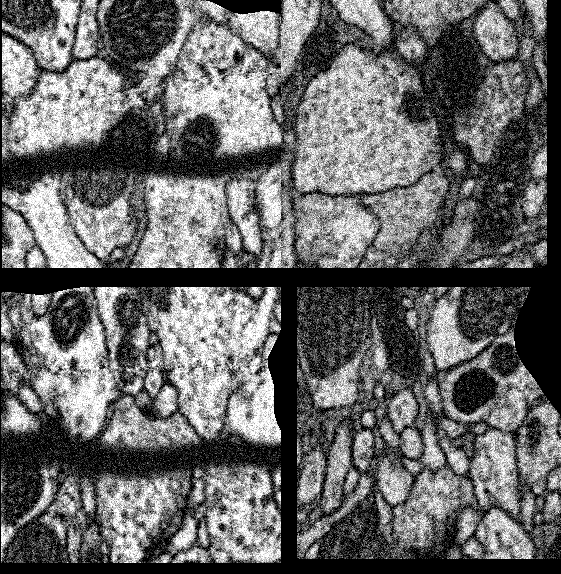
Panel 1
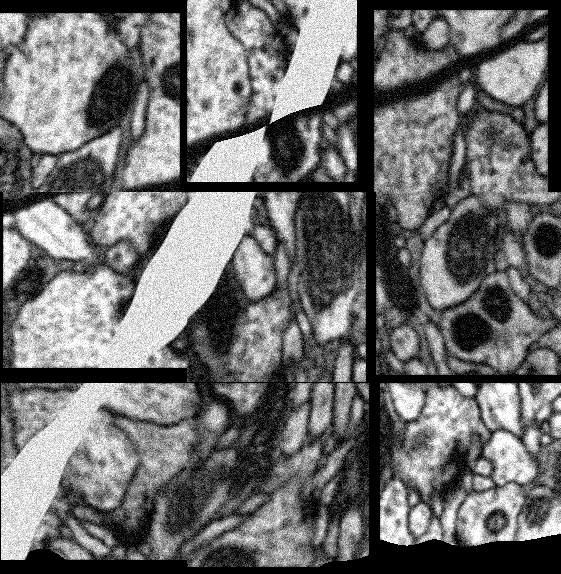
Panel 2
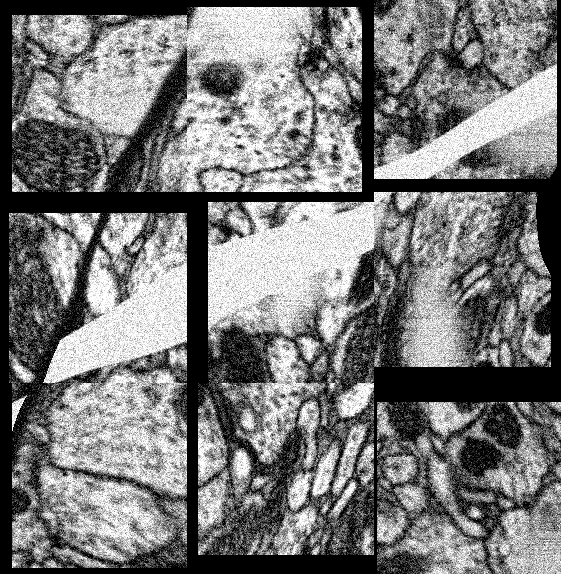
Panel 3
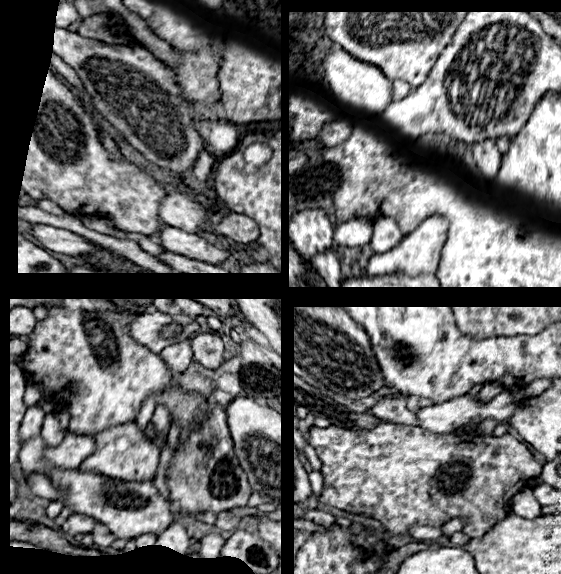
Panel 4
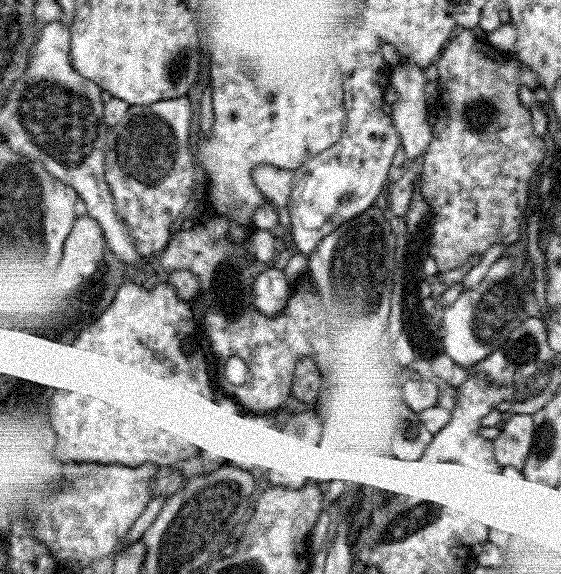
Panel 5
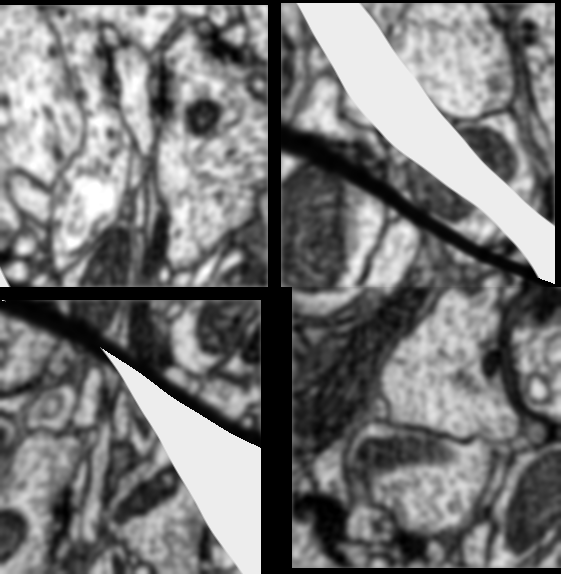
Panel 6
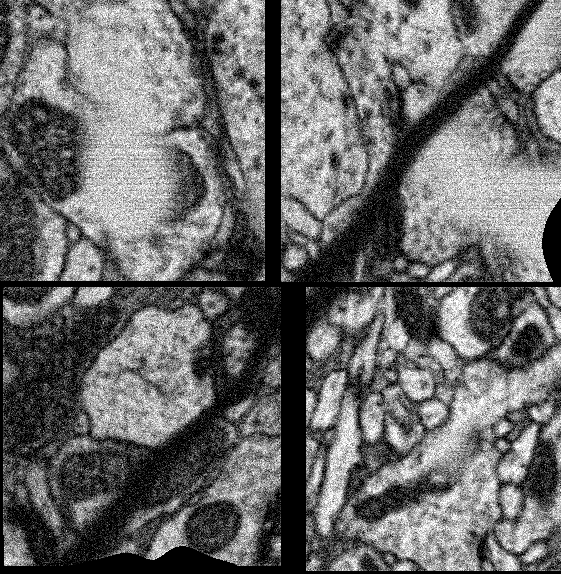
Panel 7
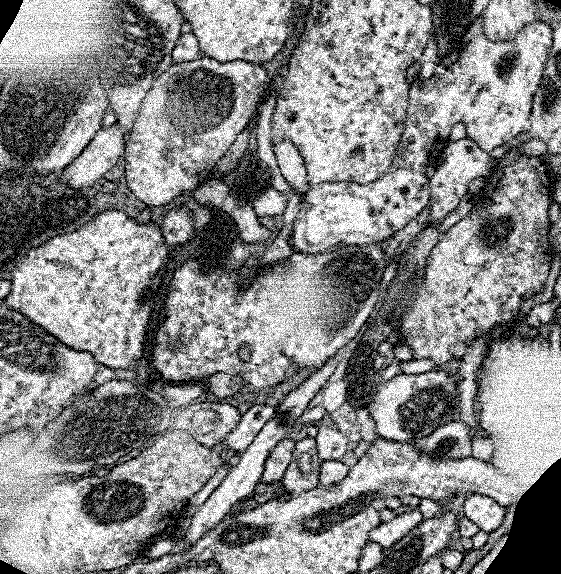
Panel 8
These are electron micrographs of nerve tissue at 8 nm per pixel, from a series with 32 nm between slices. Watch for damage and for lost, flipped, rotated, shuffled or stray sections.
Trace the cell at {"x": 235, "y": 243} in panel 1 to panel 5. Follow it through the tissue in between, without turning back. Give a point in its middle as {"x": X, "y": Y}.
{"x": 265, "y": 218}

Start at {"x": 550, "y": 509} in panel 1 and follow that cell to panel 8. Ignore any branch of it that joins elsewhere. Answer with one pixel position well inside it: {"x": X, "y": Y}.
{"x": 432, "y": 572}

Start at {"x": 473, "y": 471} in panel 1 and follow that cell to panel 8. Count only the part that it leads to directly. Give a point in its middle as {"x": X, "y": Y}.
{"x": 386, "y": 535}

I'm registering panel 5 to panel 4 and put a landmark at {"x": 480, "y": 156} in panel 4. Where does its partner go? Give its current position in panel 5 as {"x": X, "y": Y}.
{"x": 113, "y": 119}

